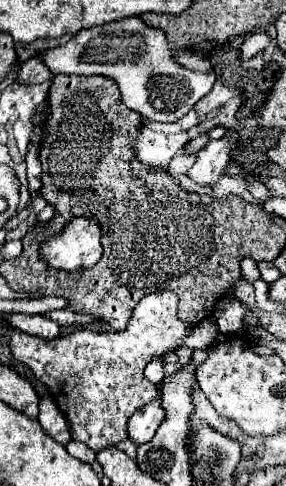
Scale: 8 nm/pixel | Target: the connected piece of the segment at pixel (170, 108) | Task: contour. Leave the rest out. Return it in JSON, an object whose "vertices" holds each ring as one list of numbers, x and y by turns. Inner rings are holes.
{"vertices":[[131,17,131,19,121,19,121,21,113,21,107,25,99,25,93,29,83,29,81,33,77,33,69,43,55,47,55,49,47,49,43,53,43,61,47,63,47,67,57,75,57,73,75,73,75,75,105,75,117,81,121,93,123,93,123,103,137,111,141,117,149,119,149,121,177,121,181,117,185,117,197,101,201,101,213,87,215,83,215,73,199,73,193,69,183,67,181,63,177,63,177,55,181,53,201,53,201,49,173,49,173,45,169,45,169,41,165,41,165,33,161,33,159,29,149,29,149,25,145,25,145,21,141,21,141,17]]}

